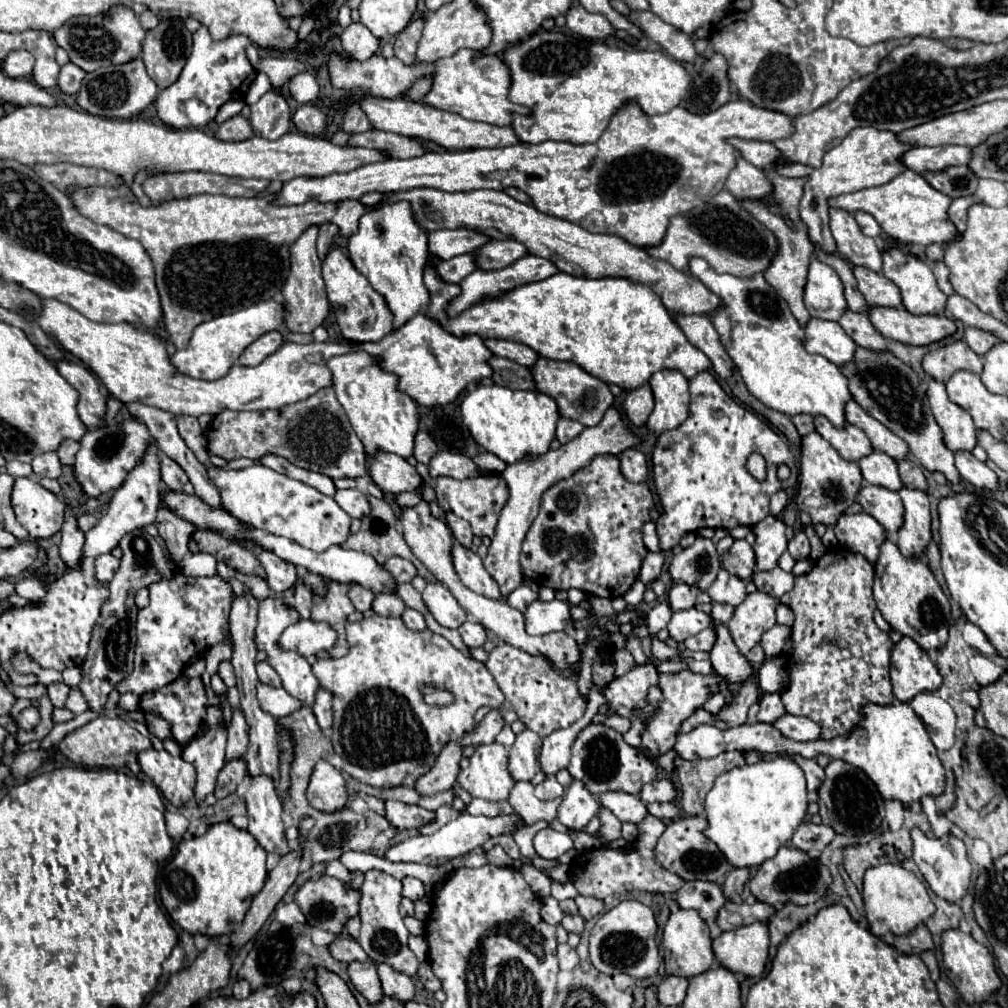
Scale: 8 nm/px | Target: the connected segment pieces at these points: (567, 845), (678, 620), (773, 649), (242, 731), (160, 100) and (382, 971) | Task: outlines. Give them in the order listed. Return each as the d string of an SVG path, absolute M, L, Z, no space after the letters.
M551 827L539 831L535 835L535 851L543 857L543 859L557 859L559 855L563 855L565 851L573 849L573 839L567 833L559 833Z
M695 607L685 611L675 611L669 621L669 635L675 641L685 641L687 637L711 627L711 617Z
M775 625L769 631L765 631L763 639L761 639L761 647L765 649L765 655L777 657L783 651L783 643L789 635L791 635L791 629L783 627L783 625Z
M233 711L231 723L227 727L227 761L233 759L241 759L247 753L247 723L245 723L245 715L241 711Z
M199 27L193 33L193 51L187 59L179 79L163 89L157 95L155 107L159 119L175 129L193 129L205 127L209 121L215 119L219 107L231 99L245 99L249 85L255 79L255 69L251 67L245 49L251 41L245 35L237 35L223 41L213 41L207 27Z
M383 963L377 965L377 973L379 973L381 985L383 985L383 993L387 997L399 999L403 1003L407 1003L415 997L415 985L413 985L411 977L397 973L397 971L391 971L391 967L387 967Z

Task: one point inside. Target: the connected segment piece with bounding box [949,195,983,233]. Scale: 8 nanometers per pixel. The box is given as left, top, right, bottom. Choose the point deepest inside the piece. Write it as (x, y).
(958, 211)

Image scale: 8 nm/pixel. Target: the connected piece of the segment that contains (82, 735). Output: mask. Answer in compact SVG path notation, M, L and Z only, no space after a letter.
M99 715L97 719L89 721L87 725L75 729L69 733L61 743L59 751L71 759L73 763L85 765L85 767L125 767L127 763L135 763L137 755L151 747L151 739L139 733L133 725L119 717Z

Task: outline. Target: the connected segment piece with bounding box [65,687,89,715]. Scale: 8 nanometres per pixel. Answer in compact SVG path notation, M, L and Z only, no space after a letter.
M75 687L71 689L71 693L69 693L67 701L65 701L65 709L73 711L75 715L79 715L79 713L83 713L83 711L89 709L87 703L85 703L85 699L83 699L83 695L79 695L79 691L75 691Z

